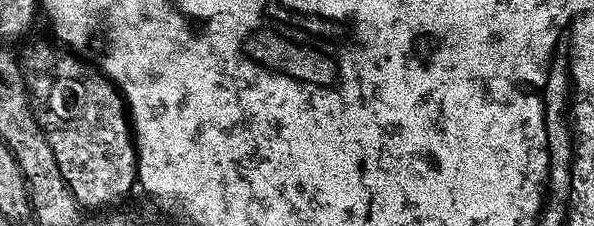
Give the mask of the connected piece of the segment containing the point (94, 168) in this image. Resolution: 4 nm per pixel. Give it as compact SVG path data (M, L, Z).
M31 45L21 53L27 97L75 202L84 210L102 210L137 185L129 114L123 94L106 73L78 61L70 48L55 45Z

